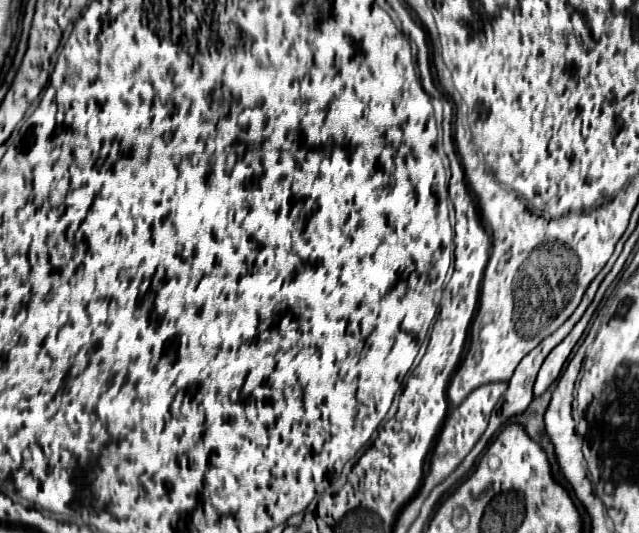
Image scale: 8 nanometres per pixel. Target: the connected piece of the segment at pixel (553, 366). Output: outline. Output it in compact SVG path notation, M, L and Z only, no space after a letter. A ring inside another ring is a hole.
M583 315L581 321L573 327L573 331L547 355L547 359L543 361L543 365L541 365L541 369L539 369L537 381L535 381L535 397L543 395L543 393L549 389L549 385L559 377L563 363L567 361L571 349L575 347L575 343L577 343L579 337L583 335L589 319L591 319L591 315Z

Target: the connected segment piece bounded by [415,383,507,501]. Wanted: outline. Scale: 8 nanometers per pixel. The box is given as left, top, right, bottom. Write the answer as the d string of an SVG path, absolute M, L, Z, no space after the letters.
M489 383L489 385L481 385L477 391L473 391L443 423L437 439L435 439L435 453L429 457L429 465L427 465L427 471L425 473L425 481L423 481L423 487L419 489L419 493L415 495L415 499L423 501L429 491L439 485L445 477L449 477L457 465L465 459L465 455L473 449L473 445L479 441L479 437L483 435L483 431L487 429L487 423L489 423L489 415L493 411L493 407L497 405L497 401L501 399L501 395L505 393L507 389L507 383Z

